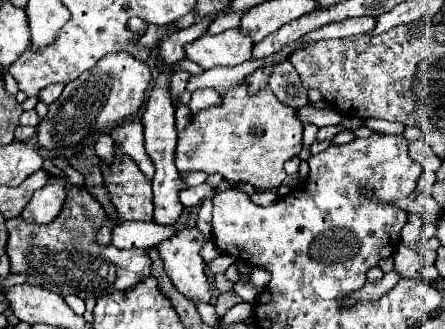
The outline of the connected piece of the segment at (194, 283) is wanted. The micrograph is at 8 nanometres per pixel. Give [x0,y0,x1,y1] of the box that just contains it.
[156,226,212,302]

